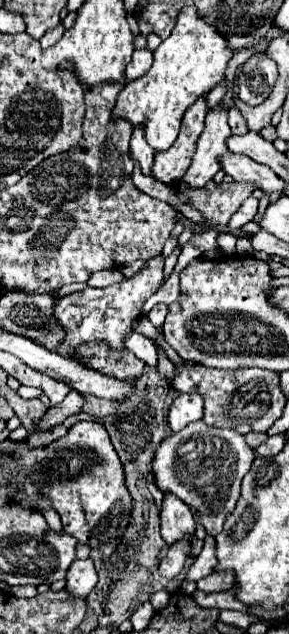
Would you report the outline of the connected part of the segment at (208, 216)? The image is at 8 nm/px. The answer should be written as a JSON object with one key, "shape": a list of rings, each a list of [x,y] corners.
{"shape":[[[183,179],[169,185],[171,191],[183,203],[195,207],[203,217],[203,223],[195,223],[195,221],[187,219],[181,211],[177,211],[177,221],[183,219],[185,227],[191,229],[193,235],[201,235],[201,233],[205,233],[209,229],[223,227],[229,221],[229,217],[237,211],[235,207],[239,207],[251,195],[251,191],[255,189],[255,187],[251,187],[251,183],[249,185],[245,183],[245,189],[235,191],[235,199],[233,199],[233,189],[229,189],[229,193],[225,193],[225,197],[209,197],[211,189],[213,189],[211,185],[215,185],[215,183],[209,183],[209,185],[199,187],[199,189],[191,189],[191,187],[187,187],[187,183]]]}

